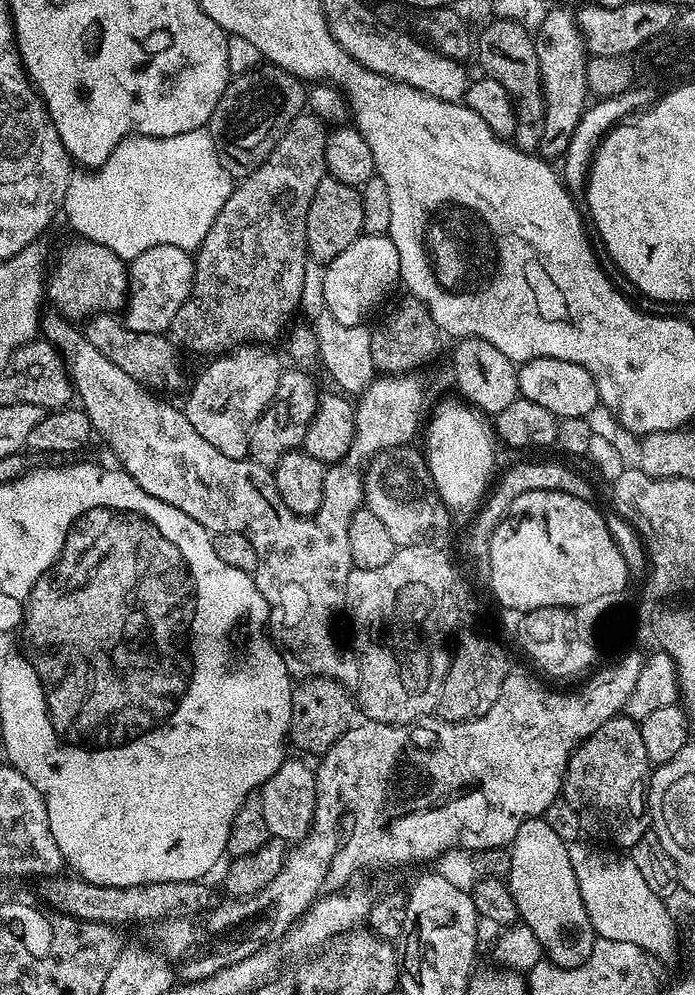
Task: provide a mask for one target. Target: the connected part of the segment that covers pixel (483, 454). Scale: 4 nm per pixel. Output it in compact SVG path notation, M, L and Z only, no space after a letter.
M459 403L444 404L437 410L436 417L428 424L428 448L426 447L428 469L434 478L434 486L452 510L481 503L482 497L493 483L492 467L496 464L497 445L494 443L494 432L489 421L487 424L483 420L485 417L475 407Z

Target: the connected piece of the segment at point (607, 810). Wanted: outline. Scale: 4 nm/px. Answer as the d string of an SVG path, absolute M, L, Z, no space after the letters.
M617 714L573 749L564 772L562 798L574 806L574 814L578 814L578 822L587 835L589 832L597 836L592 837L597 841L630 850L646 829L649 779L650 765L640 738L640 725Z

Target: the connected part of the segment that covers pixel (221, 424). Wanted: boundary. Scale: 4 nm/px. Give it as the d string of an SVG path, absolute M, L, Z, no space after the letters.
M245 346L217 355L209 363L213 364L197 378L188 401L182 404L190 426L194 426L214 450L222 450L226 458L242 460L248 456L248 435L276 396L282 365L279 358L268 351L272 350Z

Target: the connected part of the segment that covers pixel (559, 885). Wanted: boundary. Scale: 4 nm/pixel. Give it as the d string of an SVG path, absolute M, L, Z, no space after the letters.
M544 818L526 820L509 847L510 870L506 883L519 917L538 938L547 959L560 968L577 968L592 953L595 932L578 890L567 841L559 838Z

